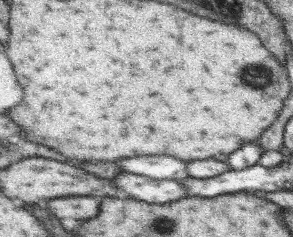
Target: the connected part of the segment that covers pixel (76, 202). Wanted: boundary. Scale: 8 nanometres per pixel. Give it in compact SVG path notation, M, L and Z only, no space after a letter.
M69 196L61 199L47 200L49 211L53 211L57 217L67 219L93 219L101 211L101 199L95 196Z

